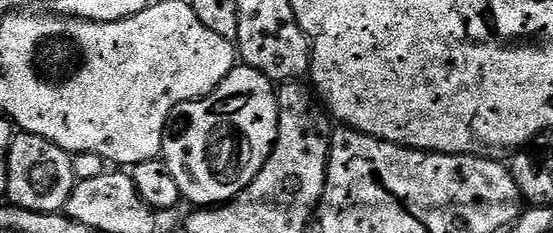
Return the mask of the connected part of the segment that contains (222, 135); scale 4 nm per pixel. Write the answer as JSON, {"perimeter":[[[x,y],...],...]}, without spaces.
{"perimeter":[[[238,66],[234,68],[231,74],[227,74],[227,78],[223,78],[223,82],[219,82],[219,86],[211,94],[207,94],[201,100],[183,102],[179,106],[175,106],[175,110],[171,110],[171,114],[167,118],[167,126],[165,127],[161,156],[167,166],[167,170],[171,170],[171,175],[175,178],[176,184],[179,185],[181,195],[186,201],[190,200],[193,206],[220,206],[228,204],[230,200],[236,200],[238,194],[256,178],[261,167],[267,162],[267,158],[273,153],[273,143],[275,143],[276,140],[277,94],[274,81],[268,80],[263,74],[259,74],[259,70]]]}

